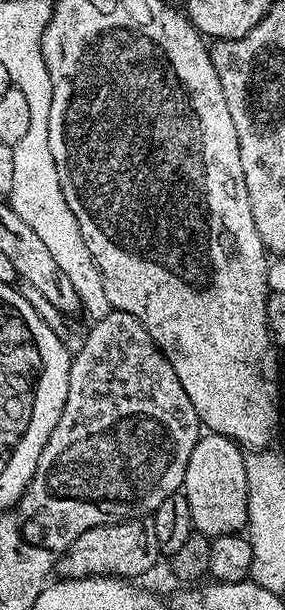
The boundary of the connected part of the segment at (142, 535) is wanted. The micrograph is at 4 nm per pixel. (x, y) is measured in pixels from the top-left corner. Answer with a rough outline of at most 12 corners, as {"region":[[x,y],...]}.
{"region":[[144,517],[83,532],[61,578],[140,579],[162,557]]}

